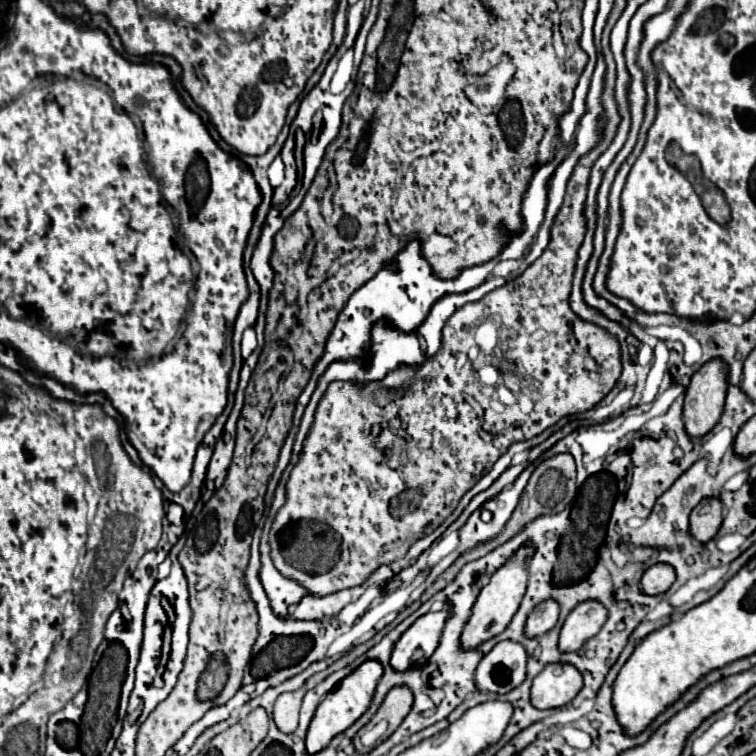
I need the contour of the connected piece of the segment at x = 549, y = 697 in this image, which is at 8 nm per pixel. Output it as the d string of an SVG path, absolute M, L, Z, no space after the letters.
M551 663L531 685L531 705L537 709L555 709L571 703L583 687L583 677L573 665Z

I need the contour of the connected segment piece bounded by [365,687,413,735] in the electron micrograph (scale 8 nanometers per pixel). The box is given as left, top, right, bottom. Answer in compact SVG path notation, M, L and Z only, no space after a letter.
M393 687L365 729L377 725L379 721L387 721L389 735L391 735L399 727L399 723L405 719L411 705L413 705L413 693L409 693L409 689L405 687Z

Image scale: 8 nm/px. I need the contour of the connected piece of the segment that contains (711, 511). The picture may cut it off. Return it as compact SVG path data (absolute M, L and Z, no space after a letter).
M711 497L701 501L693 511L691 511L691 519L689 519L689 531L691 537L697 539L699 543L707 543L711 541L723 521L723 505L719 499Z

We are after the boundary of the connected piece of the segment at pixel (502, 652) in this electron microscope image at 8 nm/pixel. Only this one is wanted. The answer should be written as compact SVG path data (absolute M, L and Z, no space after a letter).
M501 641L497 643L479 663L475 673L477 691L509 693L525 679L527 653L519 643Z

